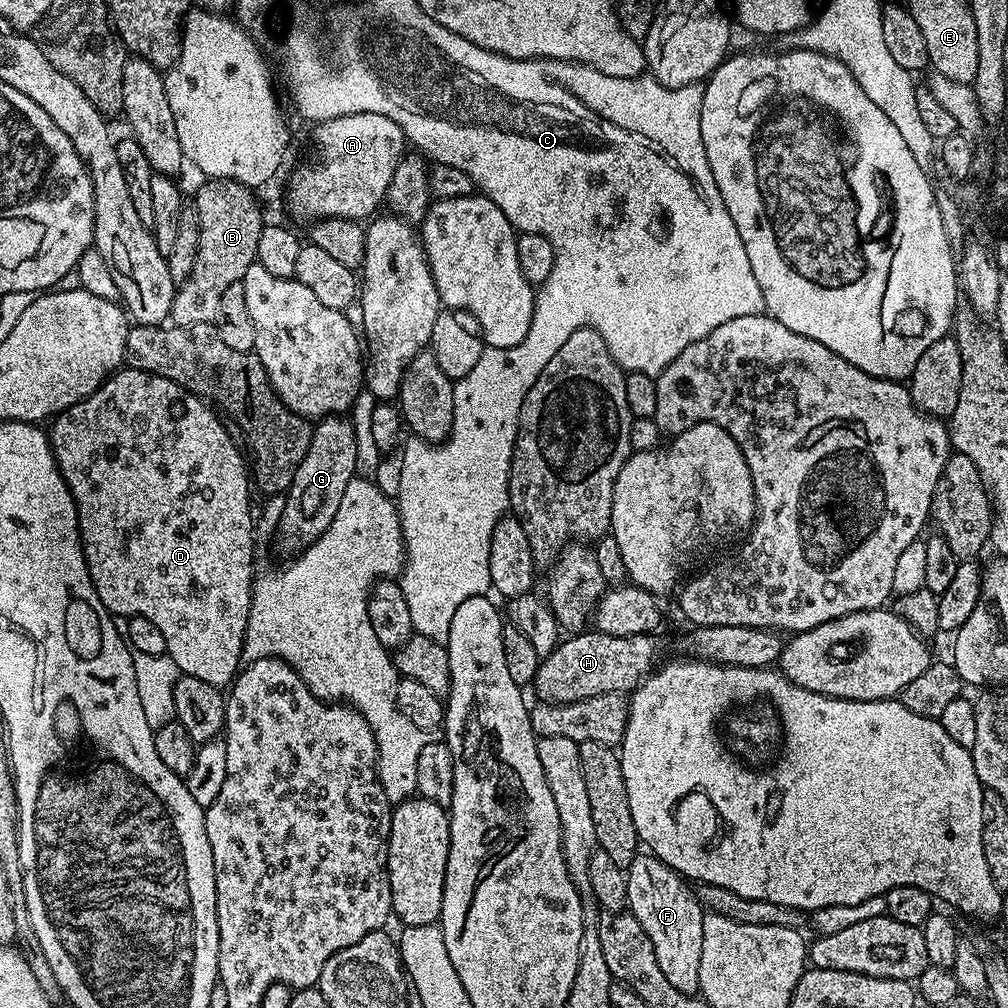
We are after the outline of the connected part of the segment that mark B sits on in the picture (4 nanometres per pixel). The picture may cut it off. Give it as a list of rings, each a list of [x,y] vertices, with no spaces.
[[[208,178],[203,183],[194,194],[200,227],[194,270],[190,270],[186,279],[179,281],[172,303],[170,320],[177,328],[215,321],[223,292],[229,286],[241,283],[246,270],[256,263],[258,237],[266,223],[256,201],[257,193],[248,185],[230,178]]]

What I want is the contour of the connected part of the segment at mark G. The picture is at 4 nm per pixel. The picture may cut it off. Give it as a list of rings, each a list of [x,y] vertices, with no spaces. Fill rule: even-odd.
[[[344,414],[317,419],[312,429],[310,446],[306,450],[306,458],[302,458],[302,462],[298,462],[298,470],[294,470],[294,478],[283,497],[284,509],[280,515],[278,529],[279,536],[281,535],[280,548],[282,551],[295,553],[297,550],[313,544],[328,529],[342,502],[342,494],[346,494],[346,486],[350,486],[350,482],[356,475],[355,426],[351,419]]]

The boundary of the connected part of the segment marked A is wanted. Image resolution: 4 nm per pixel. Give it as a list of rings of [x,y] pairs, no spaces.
[[[363,112],[362,114],[350,114],[349,116],[339,116],[333,120],[325,120],[317,123],[316,128],[316,164],[304,164],[301,168],[296,168],[292,172],[292,177],[288,180],[288,208],[296,216],[301,216],[307,222],[315,222],[325,220],[326,218],[346,218],[347,220],[367,221],[369,218],[377,215],[379,204],[385,203],[388,187],[390,186],[390,178],[394,178],[394,166],[398,166],[400,157],[405,155],[406,141],[402,130],[396,122],[390,122],[390,118],[382,118],[382,114],[370,114]]]

